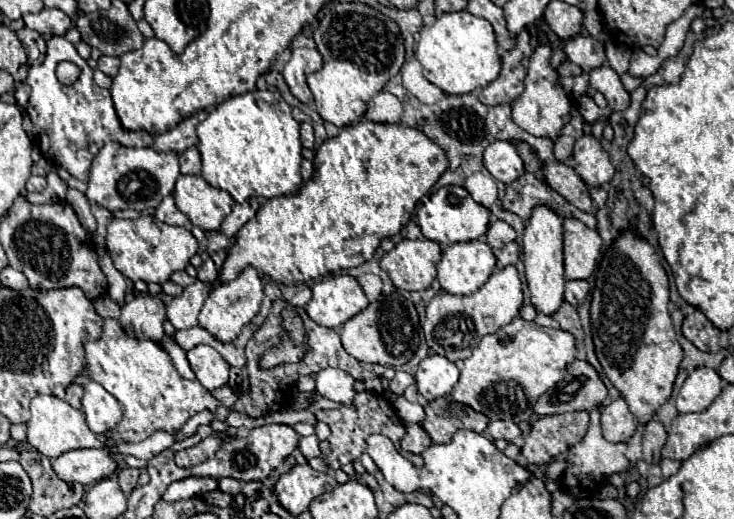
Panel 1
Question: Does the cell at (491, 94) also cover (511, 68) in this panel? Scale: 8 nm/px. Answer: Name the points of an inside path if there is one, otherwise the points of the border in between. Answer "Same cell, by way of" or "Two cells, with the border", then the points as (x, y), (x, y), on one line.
Same cell, by way of (502, 80)

